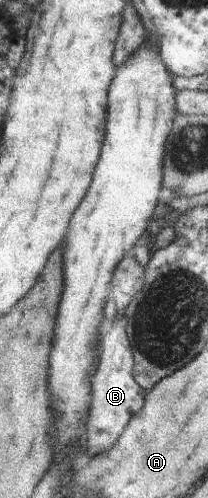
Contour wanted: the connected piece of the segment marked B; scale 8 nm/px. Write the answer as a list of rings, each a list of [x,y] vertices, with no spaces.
[[[126,311],[118,313],[111,330],[103,337],[100,367],[93,377],[93,407],[88,419],[89,437],[84,443],[87,453],[94,459],[106,454],[117,443],[132,418],[145,406],[150,391],[143,388],[135,376],[135,355],[130,341],[129,319]]]

